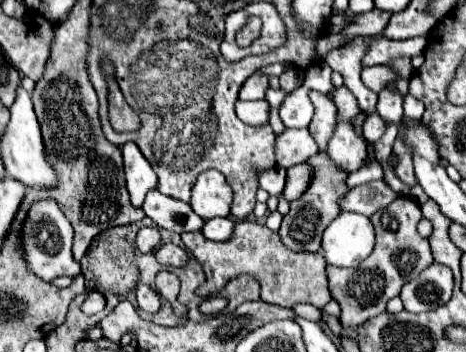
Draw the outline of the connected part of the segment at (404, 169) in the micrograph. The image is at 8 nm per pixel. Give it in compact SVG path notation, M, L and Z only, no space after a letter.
M395 145L395 153L399 155L399 165L395 167L395 175L405 184L414 186L417 184L415 177L412 157L407 157L407 149L403 149L403 145Z

